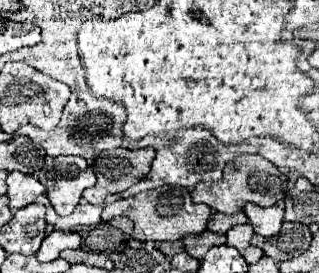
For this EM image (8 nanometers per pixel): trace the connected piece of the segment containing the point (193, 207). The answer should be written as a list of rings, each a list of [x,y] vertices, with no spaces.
[[[161,186],[149,192],[141,192],[137,196],[131,198],[119,198],[115,202],[109,202],[103,208],[101,218],[105,222],[109,222],[115,216],[127,216],[129,220],[133,220],[133,232],[131,238],[139,240],[139,242],[147,242],[147,240],[167,240],[167,242],[175,242],[185,238],[187,234],[201,234],[207,226],[207,220],[211,216],[211,208],[205,204],[195,204],[189,196],[187,188],[181,186]]]

